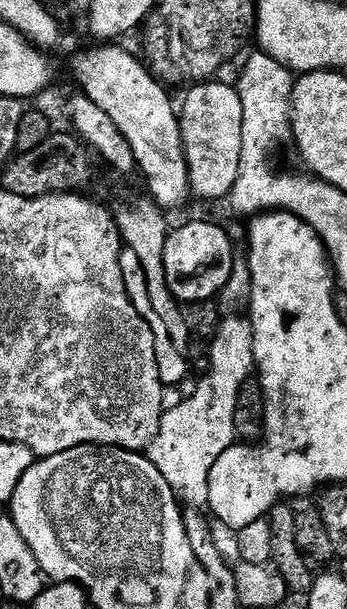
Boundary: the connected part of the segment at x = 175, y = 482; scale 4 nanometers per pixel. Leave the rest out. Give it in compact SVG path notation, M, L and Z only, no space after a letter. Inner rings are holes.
M242 315L229 316L220 319L217 334L210 341L211 345L211 367L207 369L203 380L199 384L199 389L195 393L184 395L180 406L163 413L161 426L153 438L153 442L148 444L145 455L161 470L165 482L175 492L176 497L187 506L203 506L207 504L209 498L209 474L213 470L213 462L225 454L231 445L236 443L237 435L234 430L234 410L237 408L238 391L247 379L253 376L255 367L255 347L253 346L253 330L250 319Z

